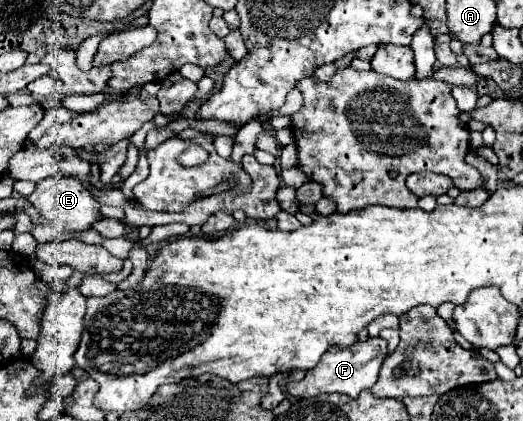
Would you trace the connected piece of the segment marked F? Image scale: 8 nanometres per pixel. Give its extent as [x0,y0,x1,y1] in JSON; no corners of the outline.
[288,338,388,398]

